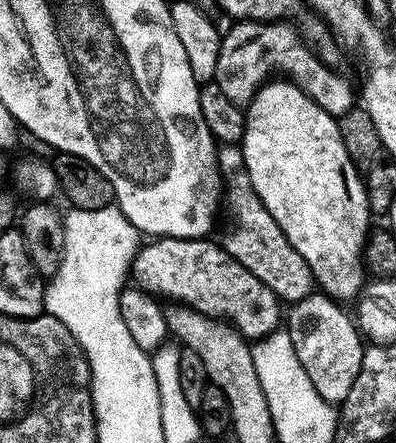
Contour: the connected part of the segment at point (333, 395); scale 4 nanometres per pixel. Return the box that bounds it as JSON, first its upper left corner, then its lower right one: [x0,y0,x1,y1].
[286,293,365,405]

